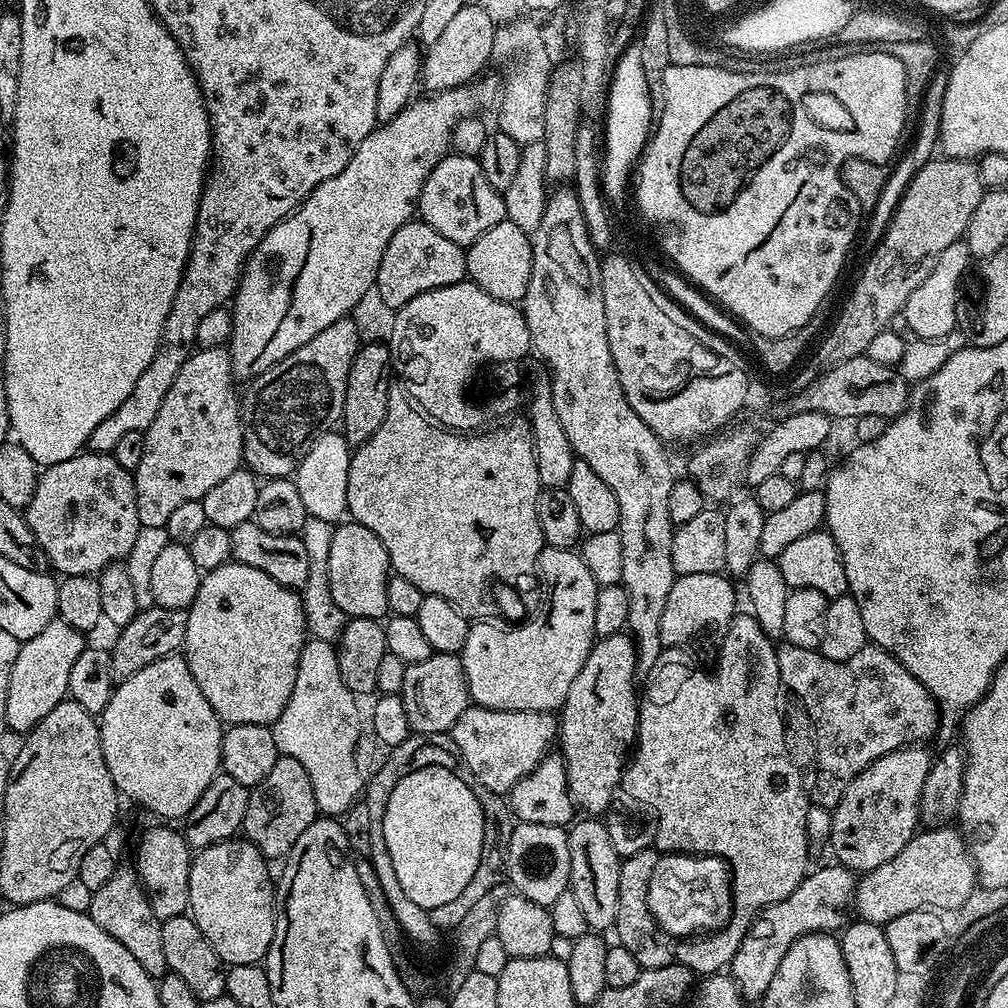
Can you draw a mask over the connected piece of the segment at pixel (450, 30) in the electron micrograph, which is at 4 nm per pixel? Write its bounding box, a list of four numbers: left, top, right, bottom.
[422,2,497,93]

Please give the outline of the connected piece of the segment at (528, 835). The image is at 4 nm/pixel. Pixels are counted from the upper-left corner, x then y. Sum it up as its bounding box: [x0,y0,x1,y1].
[506,824,570,908]

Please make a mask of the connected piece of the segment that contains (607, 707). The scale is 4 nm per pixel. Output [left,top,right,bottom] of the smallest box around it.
[558,632,638,818]

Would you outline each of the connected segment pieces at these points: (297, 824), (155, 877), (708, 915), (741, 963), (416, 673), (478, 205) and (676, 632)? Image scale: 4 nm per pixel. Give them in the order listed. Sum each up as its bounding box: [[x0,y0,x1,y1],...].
[[242,755,316,862],[134,826,194,922],[647,853,732,938],[730,863,858,1002],[400,653,471,733],[418,154,506,246],[662,572,737,648]]

